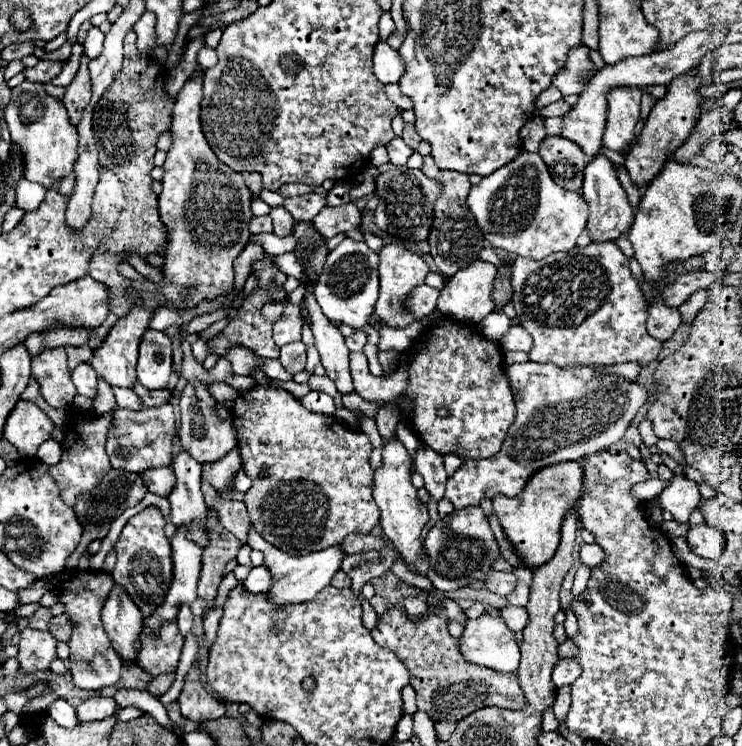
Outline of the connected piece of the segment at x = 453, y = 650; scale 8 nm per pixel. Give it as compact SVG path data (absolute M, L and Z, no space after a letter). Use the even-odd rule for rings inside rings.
M390 604L388 612L380 616L378 626L372 630L372 638L378 646L398 654L398 658L406 664L412 676L410 684L418 694L418 708L428 712L434 720L458 722L474 710L494 704L512 710L522 710L526 706L518 676L466 662L458 650L458 640L448 634L446 620L442 616L428 614L412 620L398 606Z

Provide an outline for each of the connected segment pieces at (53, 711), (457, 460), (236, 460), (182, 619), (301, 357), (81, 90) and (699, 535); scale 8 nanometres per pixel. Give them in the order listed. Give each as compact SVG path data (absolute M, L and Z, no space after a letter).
M58 700L58 702L50 704L46 712L48 712L62 728L74 728L74 726L80 726L80 720L78 720L76 710L74 710L66 700Z
M450 452L450 454L446 454L444 456L444 464L446 464L446 474L448 476L452 476L460 466L462 466L462 462L464 462L464 458L462 456L458 456L458 454L454 454L454 452Z
M232 448L222 460L202 466L202 480L216 488L216 492L226 492L234 488L234 474L242 468L242 458L236 448Z
M190 603L182 604L182 608L180 608L177 618L178 629L183 637L185 637L190 632L192 627L194 615L190 610L190 606Z
M292 342L280 348L280 362L290 372L296 374L306 366L306 346L302 342Z
M82 56L80 60L80 70L74 78L74 82L68 86L66 94L64 94L64 104L66 104L66 110L70 114L70 122L76 126L78 120L82 118L82 110L84 106L90 102L90 96L92 96L92 84L90 84L90 72L88 72L88 62L90 58Z
M696 524L690 526L686 540L694 554L710 560L718 560L724 550L724 534L720 530L714 530L710 524Z

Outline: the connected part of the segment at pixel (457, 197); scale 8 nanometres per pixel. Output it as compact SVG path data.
M424 158L424 166L422 166L424 174L430 178L436 178L444 184L444 194L436 200L434 206L434 224L430 230L430 254L440 270L442 276L450 278L454 276L458 270L470 266L472 262L476 262L480 258L480 250L484 246L484 236L482 230L478 228L478 224L474 222L474 218L470 216L470 210L466 206L466 196L470 192L470 176L462 174L462 172L454 172L454 170L438 170L438 166L434 166L432 158Z

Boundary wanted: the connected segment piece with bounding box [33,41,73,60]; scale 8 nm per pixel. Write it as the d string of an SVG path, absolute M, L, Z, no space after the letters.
M66 41L59 49L55 50L54 52L50 52L47 54L42 54L40 56L40 52L38 50L42 50L41 48L37 48L34 51L34 55L39 58L39 60L42 59L50 59L50 60L67 60L71 54L72 50L72 43Z

